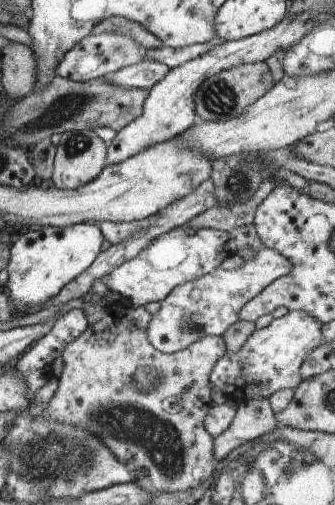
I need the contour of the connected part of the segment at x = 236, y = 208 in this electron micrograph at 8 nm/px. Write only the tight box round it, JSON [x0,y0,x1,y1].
[188,175,275,231]

